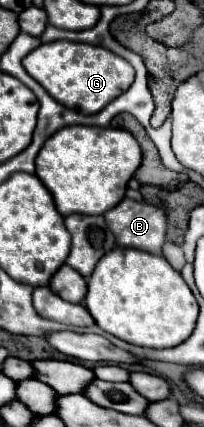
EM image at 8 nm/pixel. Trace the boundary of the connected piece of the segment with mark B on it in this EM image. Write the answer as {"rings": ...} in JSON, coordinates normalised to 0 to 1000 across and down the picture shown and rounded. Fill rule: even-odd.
{"rings":[[[608,464],[578,482],[529,492],[510,511],[578,576],[784,595],[814,567],[814,496],[794,487]]]}

